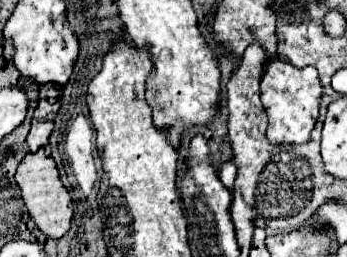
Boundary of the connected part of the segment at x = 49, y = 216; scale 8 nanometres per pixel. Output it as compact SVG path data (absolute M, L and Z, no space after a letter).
M40 148L36 154L24 156L24 160L22 160L22 164L18 166L18 172L16 172L16 182L22 190L24 204L28 206L30 218L36 222L36 226L46 236L50 236L54 240L62 238L70 230L72 200L70 200L70 194L68 194L68 190L64 188L64 184L58 176L58 168L56 168L56 162L52 160L52 156L48 156L44 148Z

